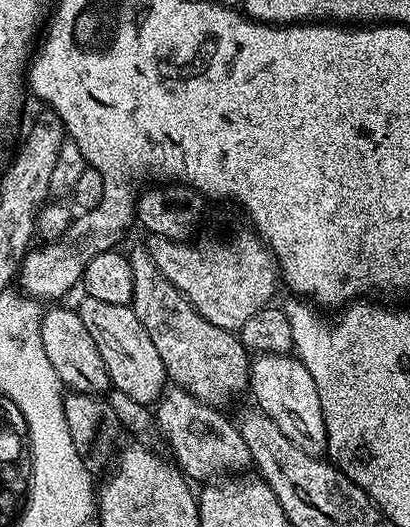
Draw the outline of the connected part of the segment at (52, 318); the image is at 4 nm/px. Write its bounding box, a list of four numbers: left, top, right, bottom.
[41,304,112,395]

